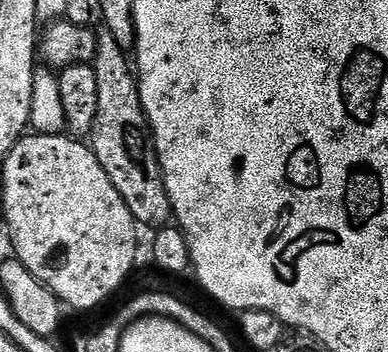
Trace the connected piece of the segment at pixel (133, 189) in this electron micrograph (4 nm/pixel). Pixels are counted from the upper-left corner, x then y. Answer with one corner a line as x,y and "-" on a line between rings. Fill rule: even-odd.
107,31
97,33
98,50
92,62
95,79
99,79
99,111
95,111
95,127
91,134
91,148
99,167
107,171
107,179
115,183
115,191
127,203
138,226
165,227
174,220
171,199
165,186
165,176
157,158
153,132
141,102
141,88
137,86
134,66
127,51
119,47
115,35

